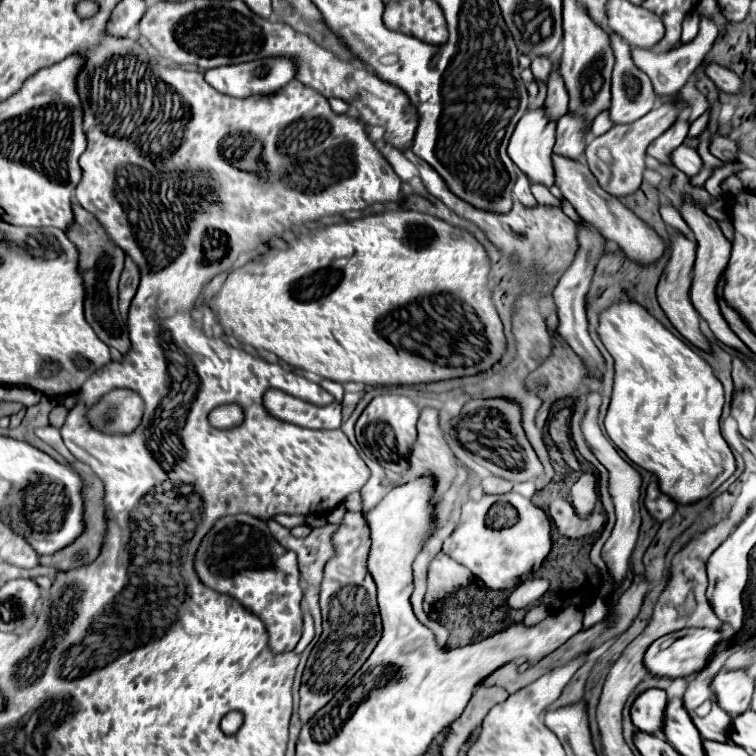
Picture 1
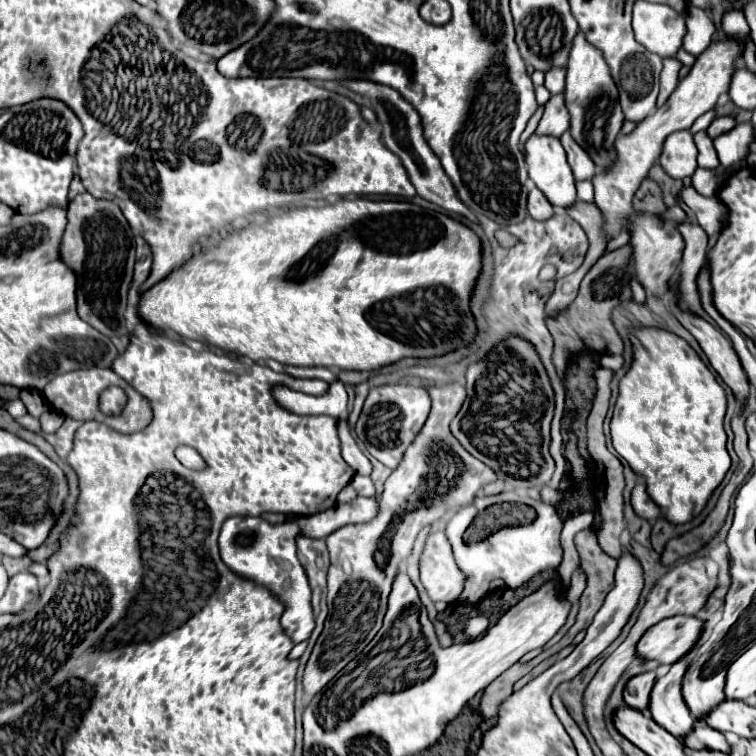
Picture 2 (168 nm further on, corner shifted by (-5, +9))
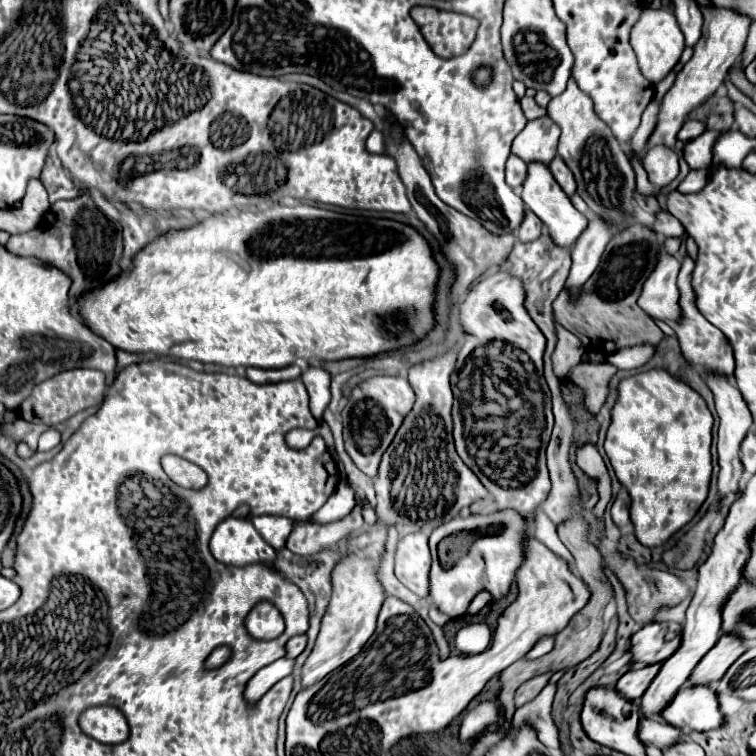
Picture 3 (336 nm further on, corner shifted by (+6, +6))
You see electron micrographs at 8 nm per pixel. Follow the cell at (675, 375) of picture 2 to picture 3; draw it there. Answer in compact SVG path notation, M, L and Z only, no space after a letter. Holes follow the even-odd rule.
M654 368L650 372L640 372L636 376L628 376L618 384L618 398L612 408L612 422L606 434L604 450L610 458L610 464L620 480L626 486L632 508L630 516L636 528L636 538L644 546L660 546L664 544L676 530L688 524L702 502L708 496L708 484L712 476L710 464L710 442L712 442L712 414L704 402L704 398L690 388L686 382L676 380L670 372L662 368Z

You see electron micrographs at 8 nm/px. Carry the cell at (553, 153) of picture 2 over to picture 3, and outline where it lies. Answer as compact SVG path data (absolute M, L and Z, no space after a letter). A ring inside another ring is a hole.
M528 162L528 176L522 184L522 200L546 224L552 240L558 246L574 246L576 238L584 232L584 226L588 226L586 216L582 216L572 206L572 202L568 200L564 190L560 190L560 184L554 180L550 168L544 162Z

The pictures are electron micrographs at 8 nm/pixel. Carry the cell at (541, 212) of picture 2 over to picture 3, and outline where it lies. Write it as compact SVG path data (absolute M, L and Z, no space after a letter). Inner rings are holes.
M526 210L522 226L518 228L518 234L520 234L518 238L522 242L530 242L542 234L542 228L544 228L544 224L540 222L540 218L536 218L536 214L532 214L532 210Z

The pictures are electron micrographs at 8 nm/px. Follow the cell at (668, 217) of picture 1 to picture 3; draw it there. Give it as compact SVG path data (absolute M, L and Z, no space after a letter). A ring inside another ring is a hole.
M690 256L682 258L682 268L678 274L678 290L680 290L680 322L674 328L678 340L680 340L680 350L686 356L688 362L692 362L698 370L718 370L724 372L728 378L734 376L734 356L732 356L732 346L728 344L726 336L712 326L696 308L694 304L694 290L690 286L690 278L692 278L692 270L694 270L694 260Z

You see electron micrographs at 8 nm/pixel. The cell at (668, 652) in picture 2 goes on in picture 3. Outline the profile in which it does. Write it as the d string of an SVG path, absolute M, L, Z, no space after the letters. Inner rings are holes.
M650 622L632 636L632 660L642 664L660 664L670 658L682 640L678 622Z

